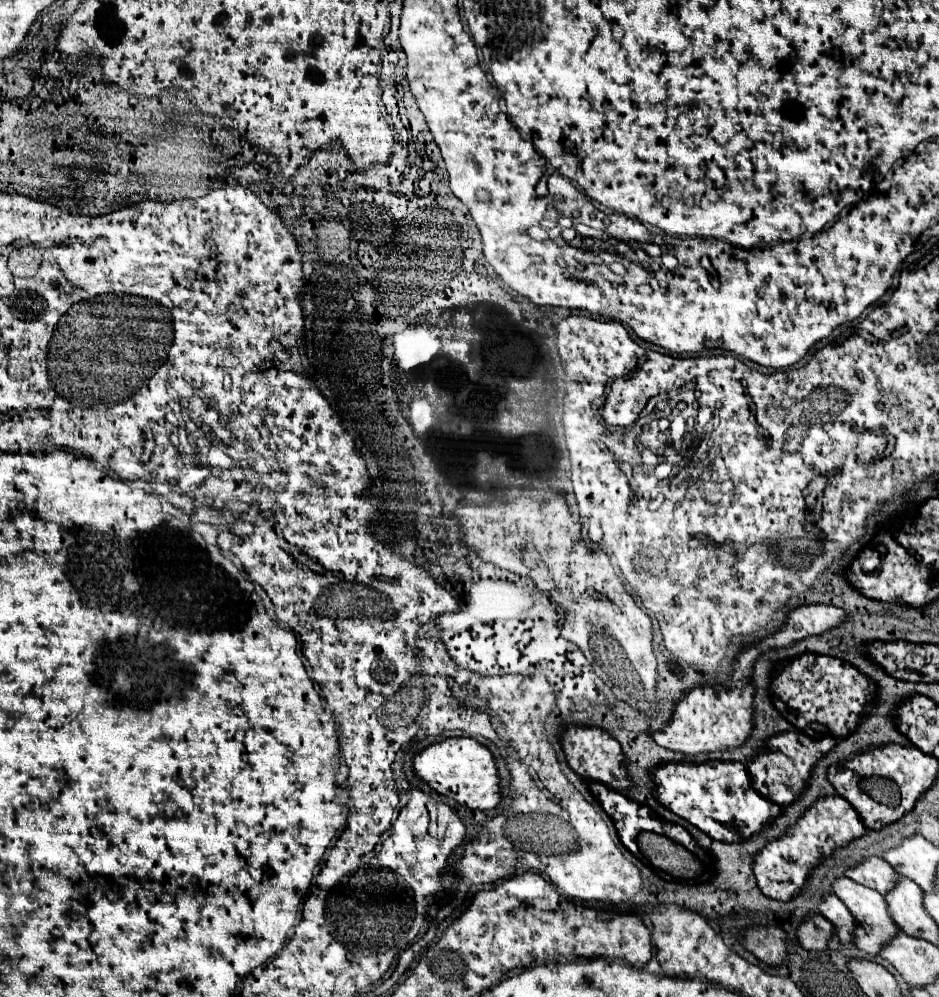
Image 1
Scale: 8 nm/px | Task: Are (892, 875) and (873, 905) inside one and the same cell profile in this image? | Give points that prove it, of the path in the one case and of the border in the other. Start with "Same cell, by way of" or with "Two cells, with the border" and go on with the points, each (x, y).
Two cells, with the border (845, 874), (848, 878), (854, 880), (854, 882), (862, 884), (862, 886), (867, 886), (868, 888), (877, 890), (880, 894), (884, 895)

